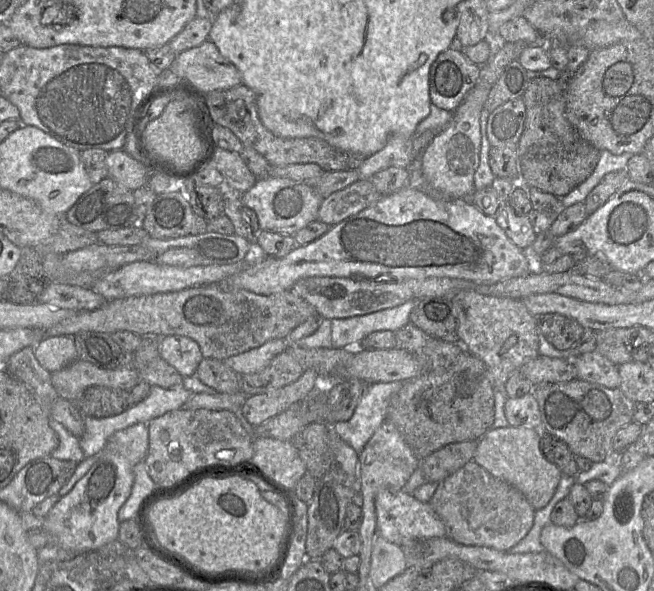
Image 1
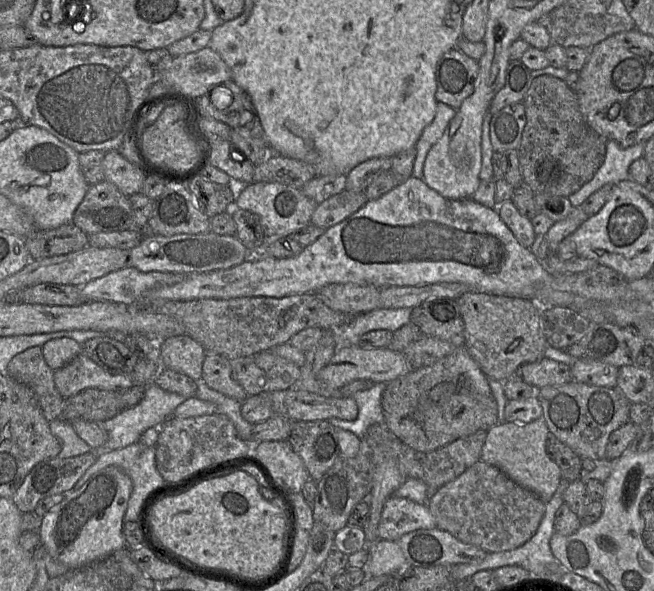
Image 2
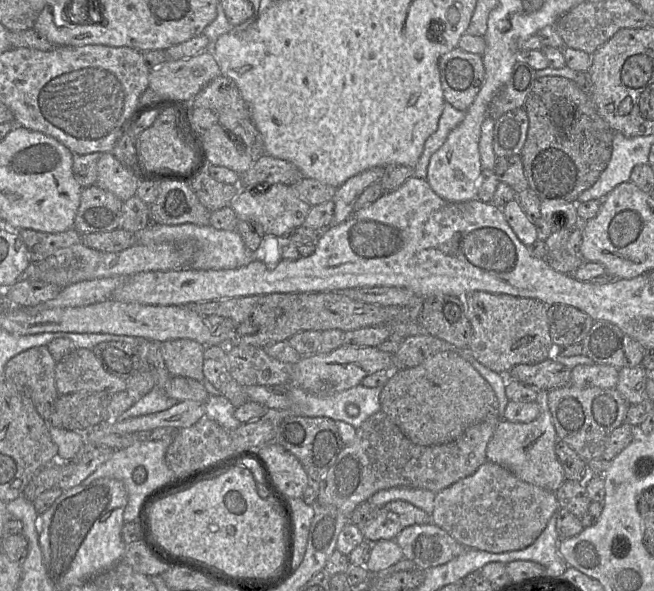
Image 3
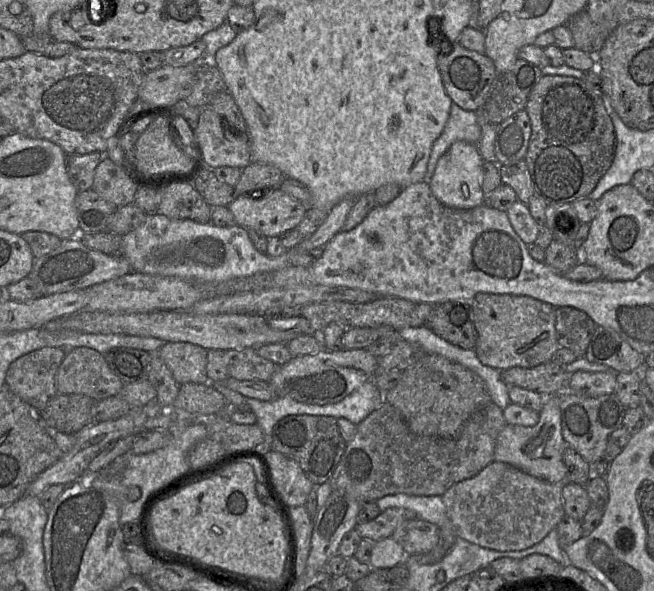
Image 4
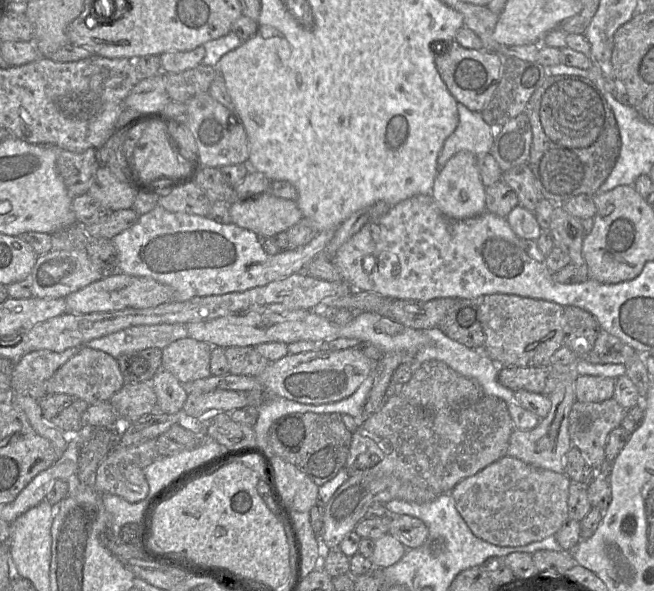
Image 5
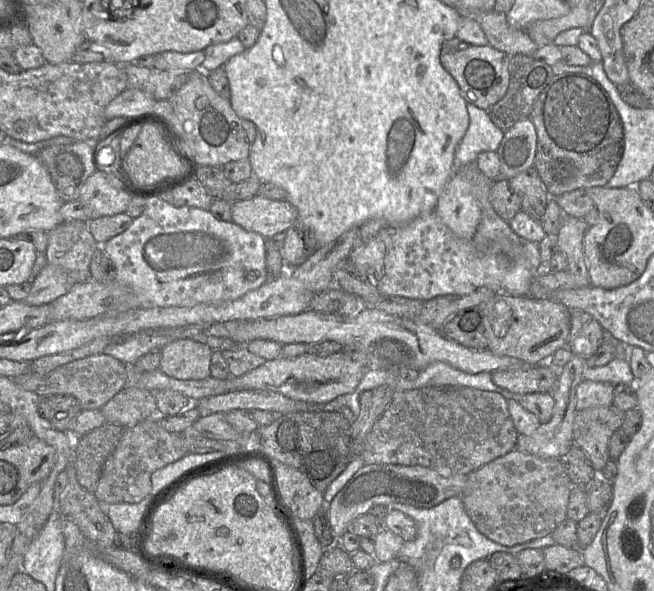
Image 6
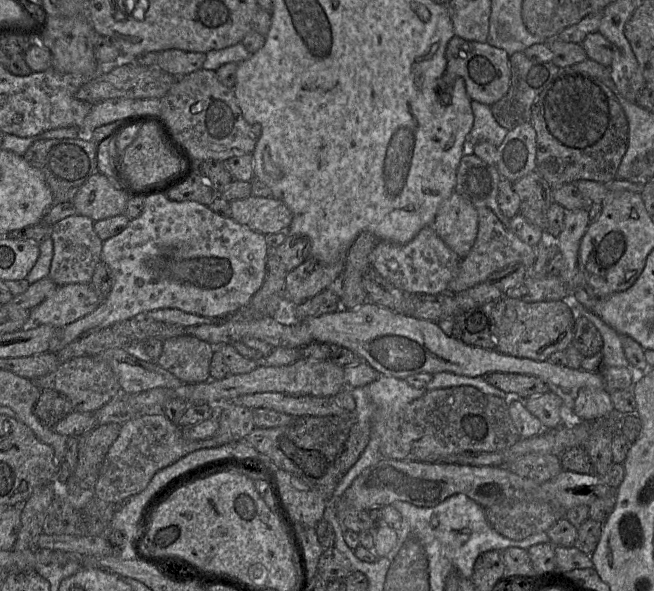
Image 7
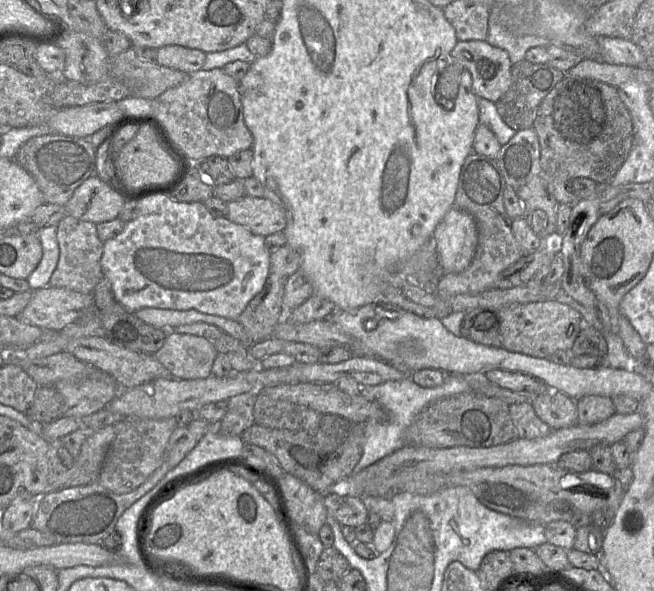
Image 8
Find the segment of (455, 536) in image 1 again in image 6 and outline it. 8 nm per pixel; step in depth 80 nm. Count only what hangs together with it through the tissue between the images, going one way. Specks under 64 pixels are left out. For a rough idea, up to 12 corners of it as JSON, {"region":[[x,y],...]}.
{"region":[[514,449],[467,474],[480,533],[511,547],[567,519],[562,459]]}

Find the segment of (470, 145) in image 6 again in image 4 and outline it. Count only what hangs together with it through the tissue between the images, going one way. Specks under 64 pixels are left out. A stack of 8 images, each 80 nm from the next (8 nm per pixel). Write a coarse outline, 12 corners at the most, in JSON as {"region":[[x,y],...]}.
{"region":[[452,102],[449,118],[434,142],[424,181],[457,141],[478,145],[478,112]]}

